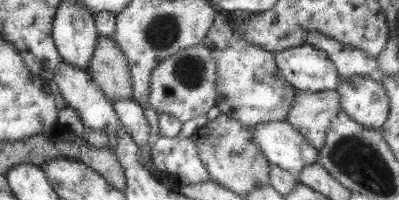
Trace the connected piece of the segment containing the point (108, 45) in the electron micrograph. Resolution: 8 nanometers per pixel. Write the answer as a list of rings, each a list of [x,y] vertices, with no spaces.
[[[98,36],[87,72],[111,102],[134,96],[128,59],[111,37]]]

